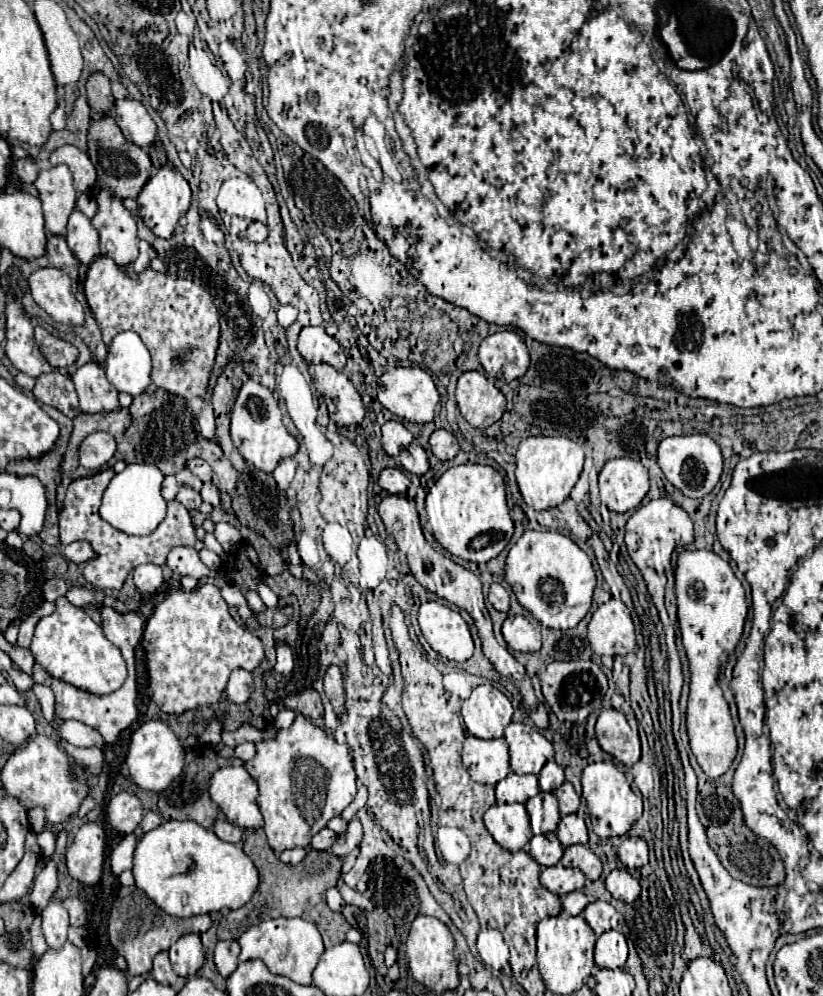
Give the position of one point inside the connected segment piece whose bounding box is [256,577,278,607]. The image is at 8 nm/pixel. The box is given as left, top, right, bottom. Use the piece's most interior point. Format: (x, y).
(266, 594)

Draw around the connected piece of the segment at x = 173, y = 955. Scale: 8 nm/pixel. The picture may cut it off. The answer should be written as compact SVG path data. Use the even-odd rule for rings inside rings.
M198 933L182 935L170 947L170 963L180 977L194 977L204 963L204 947Z

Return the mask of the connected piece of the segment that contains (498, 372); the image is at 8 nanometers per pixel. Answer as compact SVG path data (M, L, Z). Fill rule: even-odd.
M514 331L488 335L480 343L478 359L490 377L502 377L506 381L522 377L530 367L528 347Z

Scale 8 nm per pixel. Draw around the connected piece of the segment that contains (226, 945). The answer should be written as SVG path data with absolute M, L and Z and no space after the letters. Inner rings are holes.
M218 941L214 949L214 963L224 979L228 979L236 971L238 955L240 955L240 945L236 941Z

